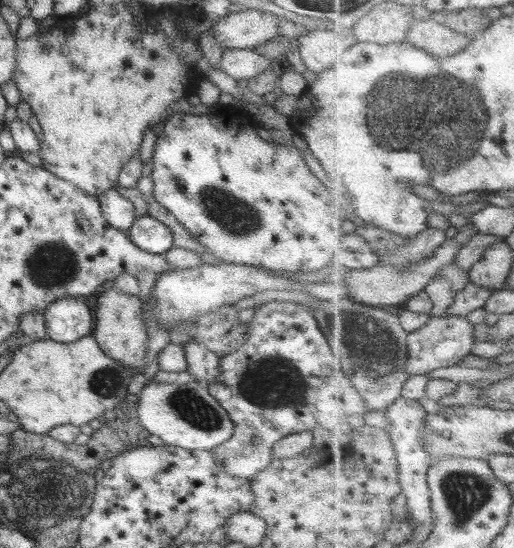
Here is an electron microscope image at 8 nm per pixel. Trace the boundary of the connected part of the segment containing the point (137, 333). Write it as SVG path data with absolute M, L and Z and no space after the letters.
M114 285L97 297L97 304L93 309L93 317L95 317L93 337L97 340L99 347L111 359L134 369L135 374L142 373L145 367L145 342L149 336L142 307L143 303L136 295L125 293Z

